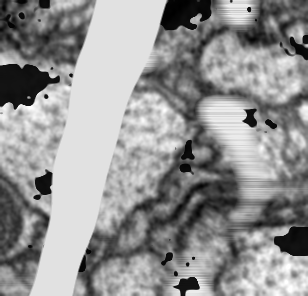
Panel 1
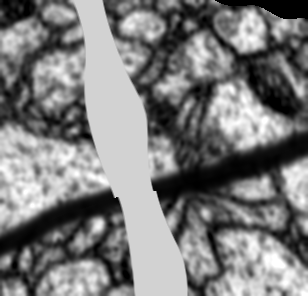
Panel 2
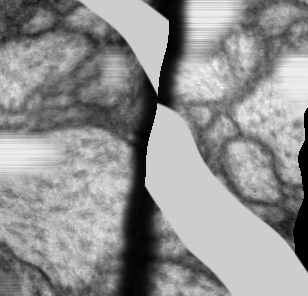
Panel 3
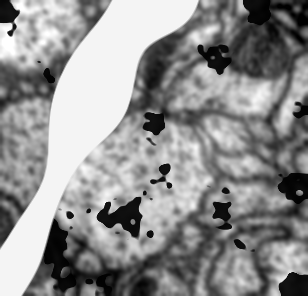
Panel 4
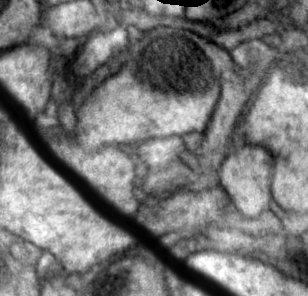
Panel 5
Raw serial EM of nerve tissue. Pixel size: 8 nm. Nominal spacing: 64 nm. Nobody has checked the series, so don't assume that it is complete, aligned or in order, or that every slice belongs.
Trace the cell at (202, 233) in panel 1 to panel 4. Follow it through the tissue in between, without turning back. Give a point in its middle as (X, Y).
(234, 276)

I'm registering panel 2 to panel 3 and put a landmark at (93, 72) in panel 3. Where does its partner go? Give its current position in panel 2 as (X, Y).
(156, 73)

